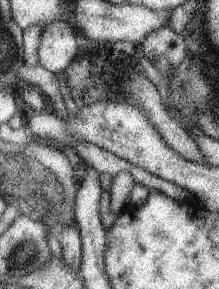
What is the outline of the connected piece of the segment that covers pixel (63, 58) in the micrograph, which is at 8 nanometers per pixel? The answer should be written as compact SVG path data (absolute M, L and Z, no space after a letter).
M53 21L43 29L39 39L38 65L61 74L79 54L77 30L68 22Z

